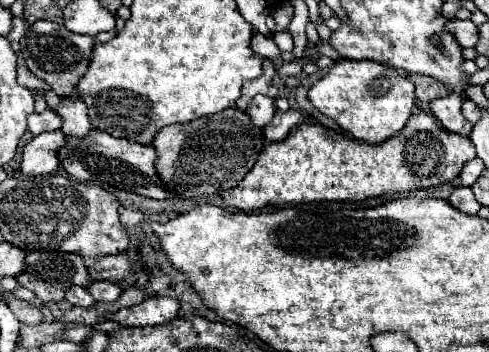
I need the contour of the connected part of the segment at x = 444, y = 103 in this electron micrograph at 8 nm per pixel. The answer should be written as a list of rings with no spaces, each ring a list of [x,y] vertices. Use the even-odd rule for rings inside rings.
[[[450,92],[448,96],[436,98],[428,104],[432,114],[438,116],[438,120],[442,122],[446,130],[462,134],[462,136],[470,136],[472,124],[462,116],[460,106],[462,106],[462,96],[458,92]]]

